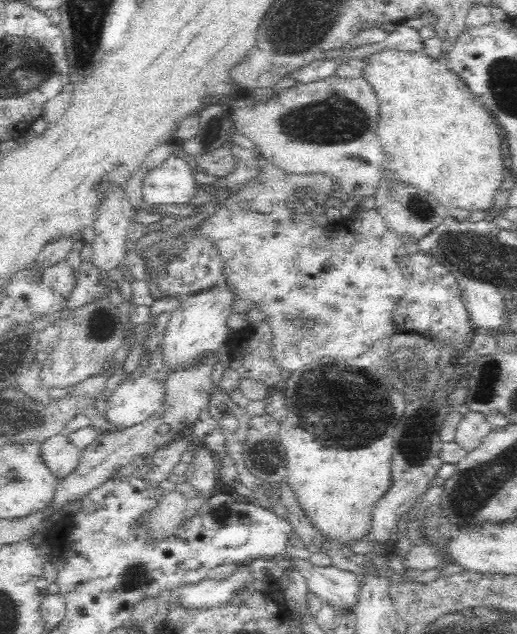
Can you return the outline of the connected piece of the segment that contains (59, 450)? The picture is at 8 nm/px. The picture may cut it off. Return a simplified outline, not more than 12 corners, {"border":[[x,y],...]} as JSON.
{"border":[[58,434],[43,440],[41,456],[59,480],[70,475],[82,450]]}

